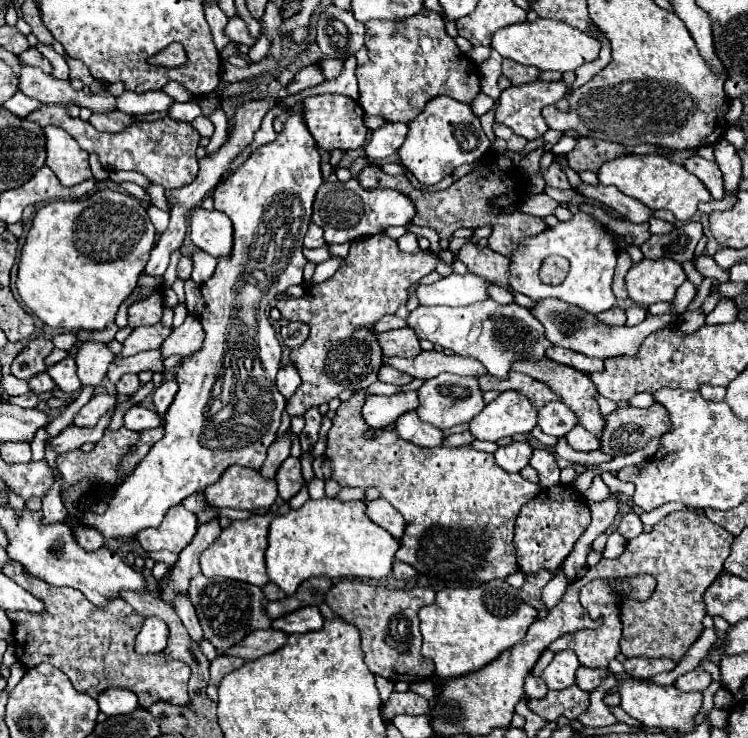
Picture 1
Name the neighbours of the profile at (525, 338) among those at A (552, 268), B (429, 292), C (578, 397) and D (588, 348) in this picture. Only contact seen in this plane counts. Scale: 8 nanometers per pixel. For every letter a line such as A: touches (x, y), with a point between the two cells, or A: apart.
A: apart
B: touches (454, 306)
C: touches (525, 358)
D: touches (539, 324)

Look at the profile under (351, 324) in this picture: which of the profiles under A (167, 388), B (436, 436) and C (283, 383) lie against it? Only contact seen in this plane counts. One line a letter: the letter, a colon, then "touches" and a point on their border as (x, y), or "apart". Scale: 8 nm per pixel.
A: apart
B: apart
C: touches (300, 381)

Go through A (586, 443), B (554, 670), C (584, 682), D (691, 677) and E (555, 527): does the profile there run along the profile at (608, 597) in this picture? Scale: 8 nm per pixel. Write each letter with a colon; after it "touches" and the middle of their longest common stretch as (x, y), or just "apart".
A: apart
B: touches (572, 651)
C: touches (593, 667)
D: apart
E: apart

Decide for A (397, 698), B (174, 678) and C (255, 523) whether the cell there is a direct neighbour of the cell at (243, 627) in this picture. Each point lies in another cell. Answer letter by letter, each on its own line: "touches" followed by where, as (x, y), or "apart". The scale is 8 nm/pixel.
A: apart
B: apart
C: touches (230, 579)

